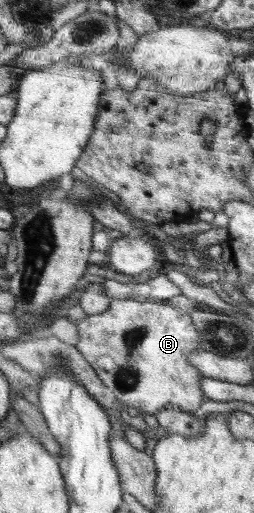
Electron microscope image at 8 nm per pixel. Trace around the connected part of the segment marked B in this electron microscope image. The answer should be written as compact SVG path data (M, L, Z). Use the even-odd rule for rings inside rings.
M131 296L124 300L111 299L110 308L95 315L86 315L78 321L78 342L75 348L95 370L98 378L114 393L114 396L129 406L135 414L156 414L167 406L177 406L184 411L196 411L208 398L201 389L201 372L192 366L187 356L198 352L198 331L191 316L168 305L167 300L138 300Z

